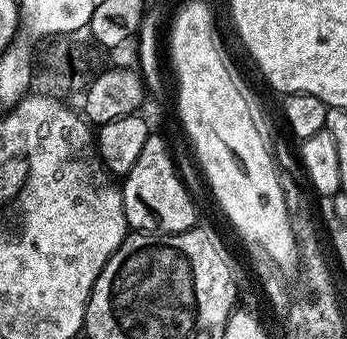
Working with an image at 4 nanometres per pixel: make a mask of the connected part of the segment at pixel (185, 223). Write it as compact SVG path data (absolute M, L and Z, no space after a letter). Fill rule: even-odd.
M150 135L143 143L143 149L139 152L135 165L131 167L130 173L123 177L121 198L125 204L125 218L130 230L143 233L182 233L198 224L197 209L193 206L193 201L189 198L189 193L185 190L176 167L173 166L173 157L169 154L164 139L157 135Z

